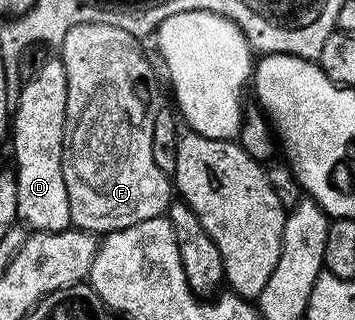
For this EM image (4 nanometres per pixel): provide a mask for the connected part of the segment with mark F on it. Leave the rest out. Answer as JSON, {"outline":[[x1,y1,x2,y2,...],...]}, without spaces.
{"outline":[[85,22,73,26,69,34,65,34,61,45,61,59,65,66,65,78,67,79,67,101,65,102,65,134,63,135,63,173,65,174,65,190,69,190,69,214,72,225,76,229,92,234,106,234,116,232,122,228,128,228,134,224,145,222,149,218,157,218,164,215,168,204,173,199,173,184,168,173,162,172,157,167,157,161,153,158,153,122,155,112,151,108,151,64,147,61,145,53,139,49,140,41,133,34,126,33,118,26,101,26,101,22]]}

